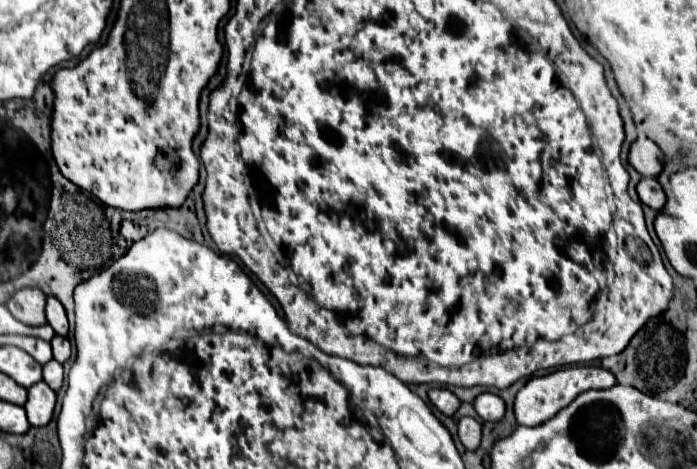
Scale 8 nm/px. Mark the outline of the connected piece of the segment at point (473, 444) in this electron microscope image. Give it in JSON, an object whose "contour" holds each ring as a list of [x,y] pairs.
{"contour":[[[462,417],[458,421],[458,437],[468,451],[480,447],[480,423],[474,417]]]}

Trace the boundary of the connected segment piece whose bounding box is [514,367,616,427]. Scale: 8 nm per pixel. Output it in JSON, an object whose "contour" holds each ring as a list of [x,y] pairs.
{"contour":[[[568,367],[568,369],[558,369],[550,375],[544,377],[534,377],[530,379],[516,395],[514,401],[514,413],[520,425],[542,425],[548,419],[552,419],[558,411],[562,411],[564,407],[568,407],[580,393],[588,391],[588,389],[610,389],[616,385],[616,377],[602,369],[602,367]]]}

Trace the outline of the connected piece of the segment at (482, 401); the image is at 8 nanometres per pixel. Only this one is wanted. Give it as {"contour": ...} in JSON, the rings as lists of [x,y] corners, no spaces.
{"contour":[[[480,393],[474,401],[474,409],[478,411],[478,415],[484,421],[500,421],[506,413],[506,405],[504,405],[502,397],[498,397],[494,393]]]}

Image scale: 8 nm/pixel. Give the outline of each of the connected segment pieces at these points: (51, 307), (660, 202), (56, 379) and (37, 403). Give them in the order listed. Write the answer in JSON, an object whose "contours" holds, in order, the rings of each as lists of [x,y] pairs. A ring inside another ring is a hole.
{"contours":[[[[48,297],[48,305],[46,305],[46,317],[48,323],[52,325],[52,329],[66,337],[68,335],[68,319],[66,319],[66,311],[62,307],[62,303],[56,297]]],[[[642,177],[636,191],[638,191],[640,201],[644,205],[652,207],[654,211],[660,211],[664,207],[664,203],[666,203],[666,195],[664,195],[660,183],[654,177]]],[[[52,359],[52,361],[48,361],[46,365],[44,365],[44,381],[54,389],[54,391],[58,391],[60,387],[62,387],[62,365],[56,361],[56,359]]],[[[44,381],[32,385],[28,389],[28,401],[24,405],[30,425],[34,427],[48,425],[54,413],[54,405],[56,405],[56,393]]]]}

